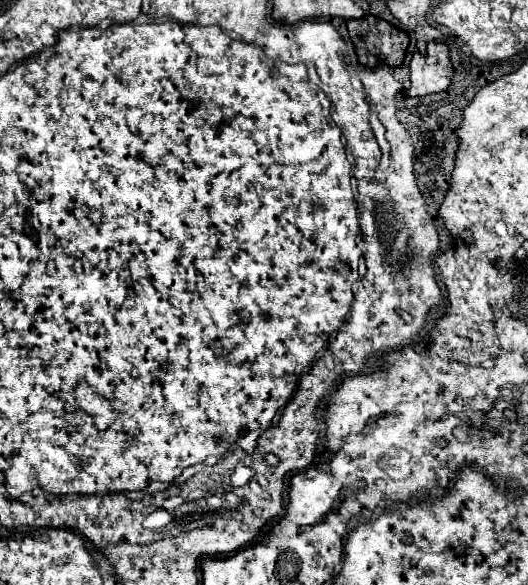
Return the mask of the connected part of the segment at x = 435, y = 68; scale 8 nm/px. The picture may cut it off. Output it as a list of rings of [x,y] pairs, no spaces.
[[[429,43],[427,55],[413,53],[411,59],[411,97],[445,91],[453,77],[453,63],[445,43]]]

